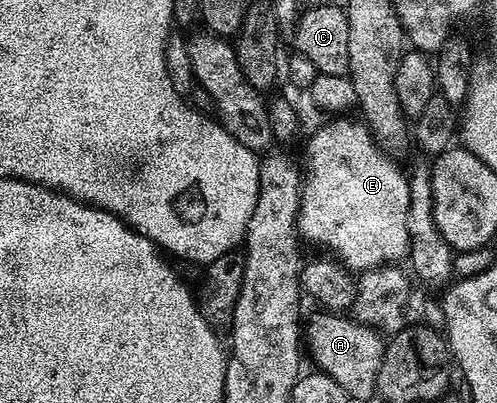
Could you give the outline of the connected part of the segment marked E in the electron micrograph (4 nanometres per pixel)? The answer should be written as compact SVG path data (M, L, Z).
M333 117L325 123L313 136L309 139L309 179L304 180L303 190L301 193L301 209L299 212L299 231L306 240L318 239L321 243L326 243L340 262L344 263L346 267L352 269L354 272L360 273L369 271L372 267L380 267L382 265L393 265L398 261L404 260L409 254L409 237L407 229L407 213L408 213L408 178L404 170L401 171L384 155L382 144L374 138L374 135L366 127L364 122L347 119L349 117Z

